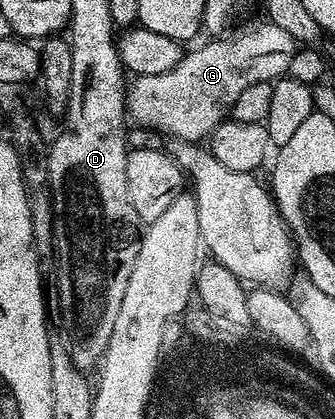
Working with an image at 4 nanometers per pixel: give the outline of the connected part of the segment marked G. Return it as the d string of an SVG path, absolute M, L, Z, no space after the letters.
M262 21L259 27L250 27L231 39L214 37L203 45L199 51L187 50L182 59L168 73L137 76L129 84L126 93L126 109L129 118L137 126L150 127L161 132L163 136L175 135L182 143L197 144L198 139L205 140L216 129L216 125L227 118L230 106L248 89L248 85L274 83L289 72L292 59L300 50L300 44L285 29L279 29L269 21Z

